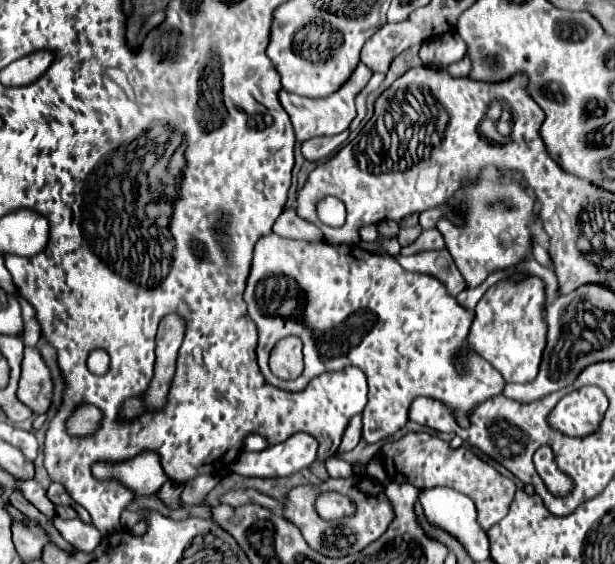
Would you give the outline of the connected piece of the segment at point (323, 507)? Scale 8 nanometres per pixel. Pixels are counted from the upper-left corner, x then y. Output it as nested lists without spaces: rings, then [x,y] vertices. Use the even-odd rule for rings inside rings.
[[[324,492],[316,500],[316,510],[322,518],[336,520],[336,518],[344,518],[346,514],[354,514],[354,504],[342,494]]]

